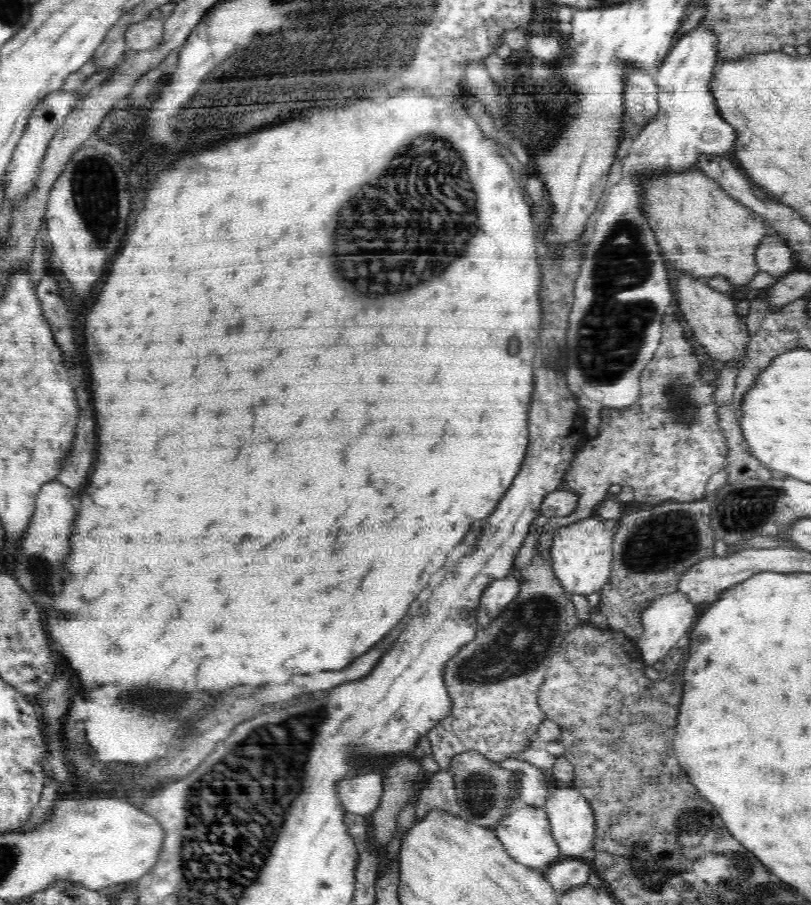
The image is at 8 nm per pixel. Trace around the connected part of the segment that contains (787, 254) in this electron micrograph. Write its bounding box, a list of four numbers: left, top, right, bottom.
[755,238,795,278]

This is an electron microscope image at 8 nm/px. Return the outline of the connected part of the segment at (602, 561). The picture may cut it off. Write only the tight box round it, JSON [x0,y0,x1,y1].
[551,515,615,595]

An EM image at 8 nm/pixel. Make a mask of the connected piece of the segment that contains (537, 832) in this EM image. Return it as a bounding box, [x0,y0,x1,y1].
[492,804,566,869]

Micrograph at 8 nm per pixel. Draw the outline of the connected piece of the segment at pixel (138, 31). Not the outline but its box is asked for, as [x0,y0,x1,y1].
[125,17,164,52]

